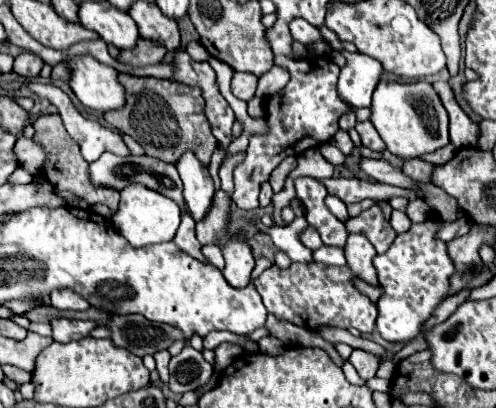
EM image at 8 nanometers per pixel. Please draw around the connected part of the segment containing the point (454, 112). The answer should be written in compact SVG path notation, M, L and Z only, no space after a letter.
M434 82L436 92L442 98L444 108L448 110L450 116L450 142L460 150L460 148L476 148L478 136L480 136L480 126L468 118L468 114L460 108L460 104L454 98L452 86L448 82Z

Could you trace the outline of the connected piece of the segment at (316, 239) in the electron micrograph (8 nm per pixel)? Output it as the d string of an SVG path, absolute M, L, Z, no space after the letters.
M308 226L306 230L300 234L300 242L302 242L306 248L310 248L310 250L316 250L316 248L320 248L320 246L323 245L318 231L312 226Z

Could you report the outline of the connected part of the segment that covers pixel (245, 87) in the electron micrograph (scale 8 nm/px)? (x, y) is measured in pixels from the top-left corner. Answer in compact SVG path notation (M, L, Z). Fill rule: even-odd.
M234 72L234 78L232 78L232 94L240 100L250 100L254 96L254 90L256 90L256 82L258 78L248 74L248 72Z

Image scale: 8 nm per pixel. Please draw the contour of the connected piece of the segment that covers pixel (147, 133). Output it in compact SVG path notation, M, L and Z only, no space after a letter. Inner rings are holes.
M120 74L118 82L124 84L126 102L120 110L106 112L108 124L114 124L116 130L130 134L148 156L158 160L176 162L176 158L180 158L186 150L192 150L200 162L210 164L210 156L218 142L212 136L210 124L204 116L204 98L200 88L158 78L138 78L130 74Z

